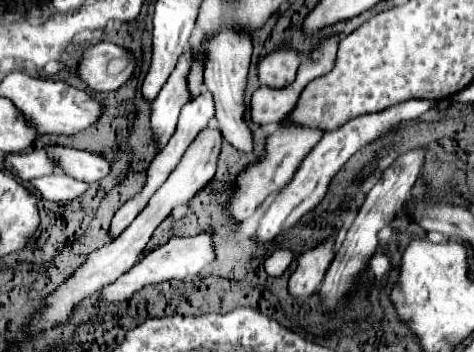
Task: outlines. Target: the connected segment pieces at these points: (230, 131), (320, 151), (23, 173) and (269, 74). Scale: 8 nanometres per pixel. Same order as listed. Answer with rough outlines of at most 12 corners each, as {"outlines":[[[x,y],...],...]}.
{"outlines":[[[223,31],[207,43],[207,91],[223,137],[251,153],[245,81],[251,37]],[[407,101],[347,121],[301,161],[259,227],[275,241],[325,197],[367,143],[415,121],[435,101]],[[43,149],[7,153],[3,163],[23,181],[51,175]],[[279,49],[259,63],[261,85],[283,89],[295,81],[299,55]]]}

